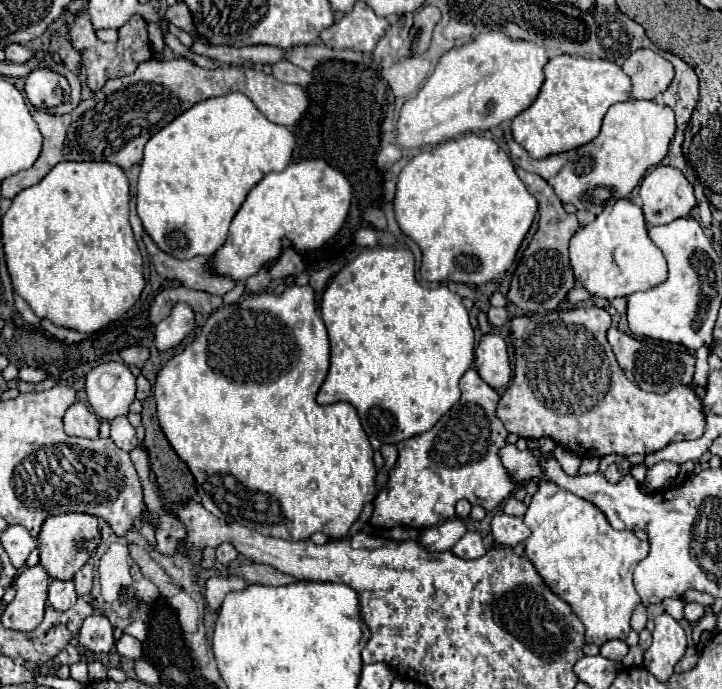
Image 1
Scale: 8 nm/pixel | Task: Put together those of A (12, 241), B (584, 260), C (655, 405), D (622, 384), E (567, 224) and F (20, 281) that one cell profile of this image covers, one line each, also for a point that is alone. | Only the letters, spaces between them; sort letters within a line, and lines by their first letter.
A F
B
C D
E

